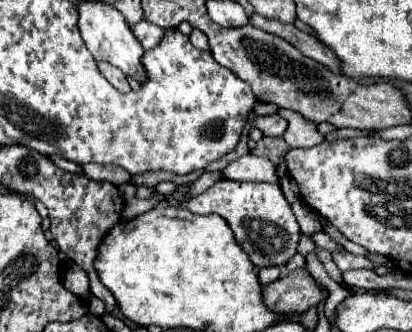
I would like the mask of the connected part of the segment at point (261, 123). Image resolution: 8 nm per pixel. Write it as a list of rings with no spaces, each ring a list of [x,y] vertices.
[[[279,114],[255,118],[251,124],[253,124],[255,128],[259,128],[265,136],[283,136],[283,132],[287,130],[287,122],[285,122]]]

